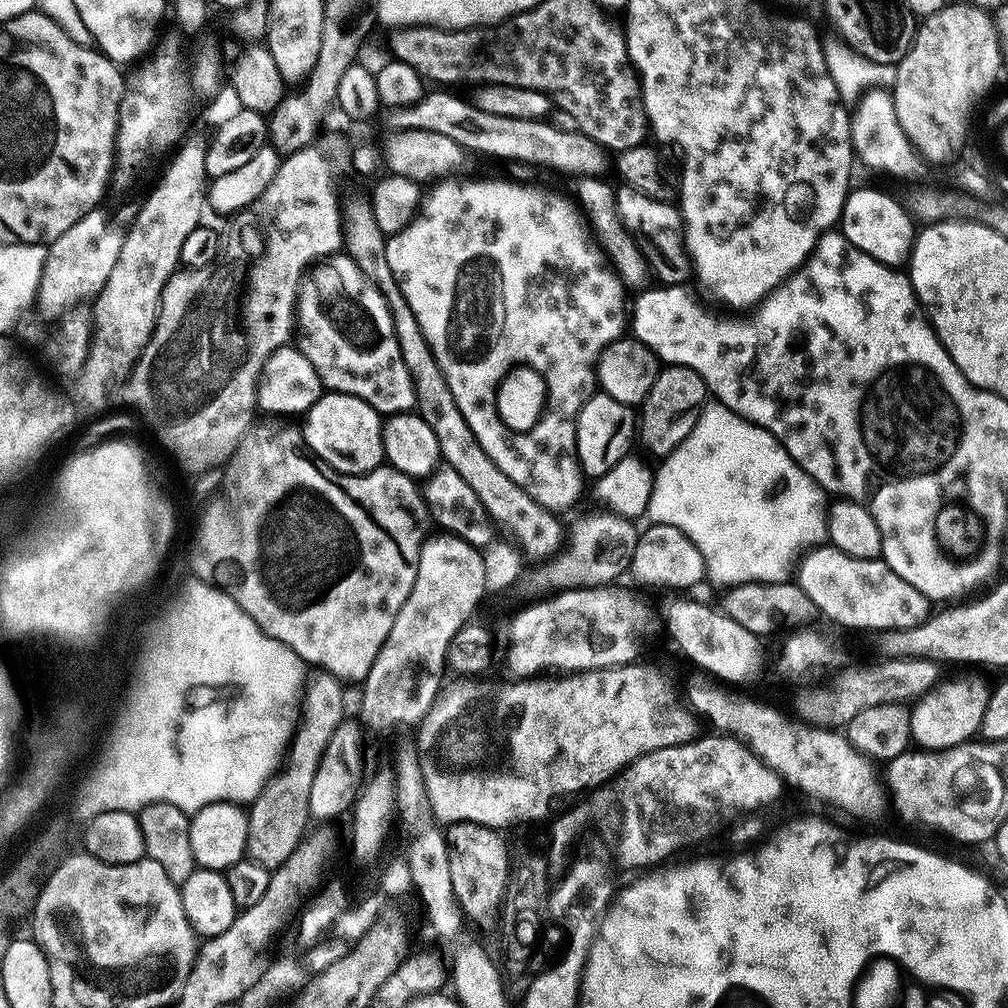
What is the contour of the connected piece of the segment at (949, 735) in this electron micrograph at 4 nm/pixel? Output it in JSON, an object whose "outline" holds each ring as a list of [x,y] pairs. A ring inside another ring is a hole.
{"outline":[[[952,676],[934,683],[911,709],[912,740],[924,750],[943,750],[971,741],[980,732],[989,695],[990,684],[980,676]]]}

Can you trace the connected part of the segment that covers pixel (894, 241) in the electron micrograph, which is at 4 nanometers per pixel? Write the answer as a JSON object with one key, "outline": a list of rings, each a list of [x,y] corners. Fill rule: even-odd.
{"outline":[[[860,188],[849,191],[844,202],[844,209],[840,211],[839,227],[852,245],[874,258],[878,262],[889,266],[900,266],[912,254],[912,246],[918,235],[917,229],[912,229],[913,217],[909,209],[899,204],[892,196],[879,192],[876,188]]]}

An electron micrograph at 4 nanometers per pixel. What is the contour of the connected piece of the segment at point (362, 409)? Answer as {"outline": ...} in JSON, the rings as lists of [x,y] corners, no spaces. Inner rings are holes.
{"outline":[[[328,390],[313,402],[303,420],[305,444],[334,470],[360,476],[385,463],[382,416],[368,401],[345,392]]]}

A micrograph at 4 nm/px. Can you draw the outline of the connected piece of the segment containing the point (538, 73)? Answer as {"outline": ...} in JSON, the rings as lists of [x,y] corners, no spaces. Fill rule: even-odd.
{"outline":[[[539,2],[533,8],[527,8],[524,12],[517,12],[515,16],[501,20],[499,24],[479,28],[453,28],[448,31],[428,26],[409,26],[395,29],[391,34],[393,36],[390,50],[395,59],[409,64],[425,81],[432,82],[432,72],[428,72],[428,68],[435,65],[435,73],[439,78],[443,77],[446,68],[449,68],[450,71],[457,72],[468,80],[486,80],[482,82],[492,86],[508,84],[511,87],[543,92],[547,96],[554,92],[550,88],[544,91],[544,82],[548,82],[544,80],[544,7]]]}

